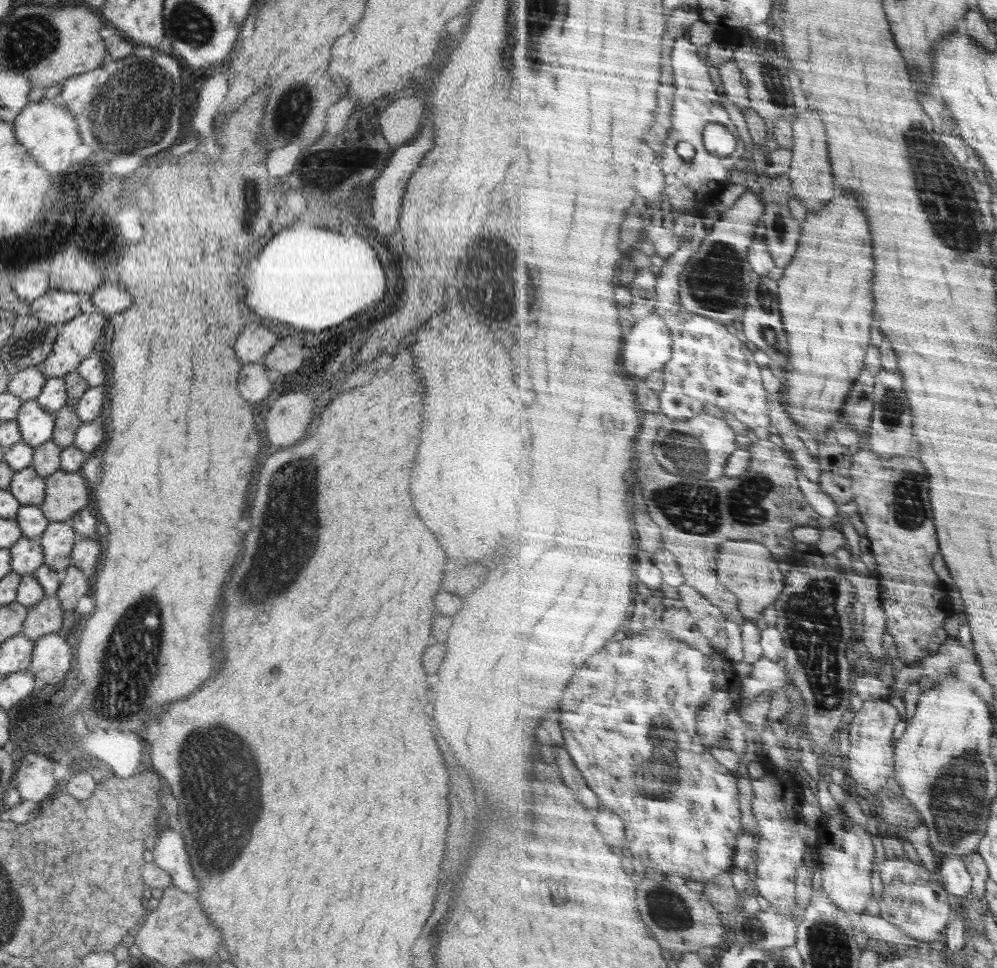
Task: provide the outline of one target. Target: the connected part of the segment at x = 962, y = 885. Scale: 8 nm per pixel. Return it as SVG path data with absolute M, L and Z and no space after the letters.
M950 855L941 859L940 877L946 883L946 888L957 898L965 900L973 892L973 874L969 871L962 856Z

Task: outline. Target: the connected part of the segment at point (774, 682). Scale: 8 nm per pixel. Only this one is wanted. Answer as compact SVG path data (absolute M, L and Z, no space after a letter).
M764 657L756 662L749 677L742 680L741 694L745 698L757 698L764 692L776 691L791 684L790 674L778 662Z

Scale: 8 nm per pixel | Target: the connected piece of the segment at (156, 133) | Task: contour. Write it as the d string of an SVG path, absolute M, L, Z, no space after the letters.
M156 54L154 58L136 58L136 56L130 56L130 58L121 58L116 61L107 61L102 67L91 70L90 72L78 74L67 78L65 81L61 82L61 92L58 95L58 102L62 104L62 106L66 106L66 108L73 114L74 120L77 122L78 130L80 132L81 141L86 144L86 146L90 146L94 152L96 150L100 150L100 148L104 148L104 150L108 150L108 152L120 152L120 154L124 154L124 152L134 152L134 154L140 154L140 156L146 156L146 158L142 158L140 162L140 170L138 172L146 172L146 178L148 178L148 174L152 172L150 168L156 168L166 156L168 156L168 150L164 150L164 148L168 148L168 146L172 146L174 144L174 140L178 138L178 134L180 134L180 116L182 116L182 72L180 72L180 64L174 60L174 58L170 58L170 56L166 56L166 54Z

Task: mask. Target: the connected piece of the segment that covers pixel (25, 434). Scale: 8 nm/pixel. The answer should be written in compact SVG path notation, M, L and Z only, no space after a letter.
M35 400L22 403L17 416L22 442L37 447L53 438L55 418Z

